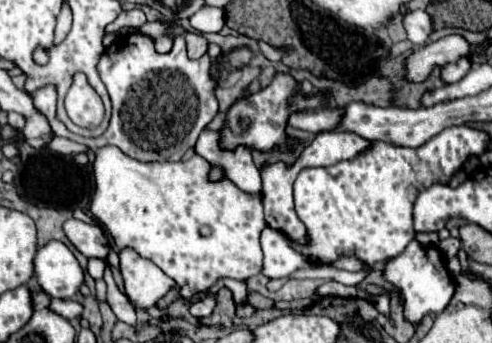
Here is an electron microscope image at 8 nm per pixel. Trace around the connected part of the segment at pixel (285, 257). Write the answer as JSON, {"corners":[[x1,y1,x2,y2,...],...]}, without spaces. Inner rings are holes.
{"corners":[[265,228,261,232,261,248,265,254,263,274,269,278,287,278,299,268,313,266,305,260,305,256,301,256,299,252,293,252,285,236,273,228]]}

